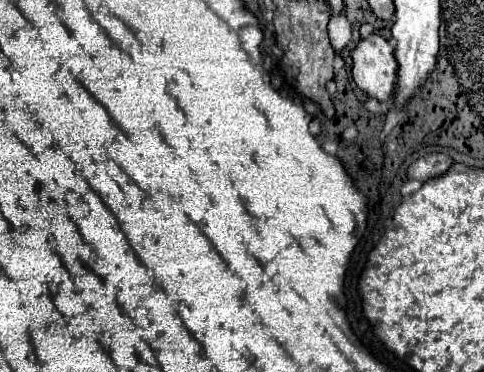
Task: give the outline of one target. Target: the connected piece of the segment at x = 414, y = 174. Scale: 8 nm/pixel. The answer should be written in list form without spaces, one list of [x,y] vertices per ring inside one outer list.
[[[432,152],[432,154],[426,154],[426,156],[418,158],[418,160],[408,168],[408,176],[424,182],[424,180],[428,180],[428,178],[442,176],[444,172],[448,172],[448,170],[452,168],[452,164],[454,164],[454,160],[452,160],[448,154]]]

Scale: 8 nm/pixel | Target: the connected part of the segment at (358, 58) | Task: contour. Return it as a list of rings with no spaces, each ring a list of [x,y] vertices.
[[[378,34],[368,36],[366,40],[360,40],[360,44],[352,52],[352,78],[356,86],[370,98],[376,98],[378,102],[388,102],[396,92],[396,80],[398,80],[398,62],[394,58],[394,46],[384,40]]]

